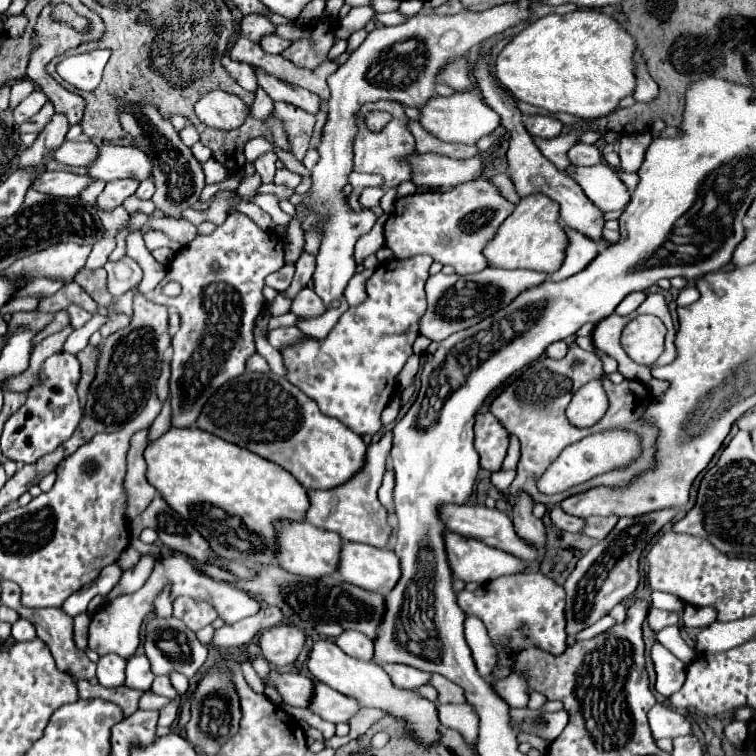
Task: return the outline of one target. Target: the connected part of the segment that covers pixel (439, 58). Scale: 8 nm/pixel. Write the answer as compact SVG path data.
M502 4L484 12L464 10L456 16L412 16L404 24L372 30L368 38L360 44L360 48L352 52L348 62L342 64L328 78L332 98L328 100L328 120L322 128L318 144L320 160L312 168L312 194L304 202L310 214L302 224L304 230L310 228L314 222L318 222L318 214L320 220L324 220L324 238L318 250L314 272L314 292L320 296L326 310L332 306L334 300L342 298L346 284L355 274L356 240L362 234L369 233L376 222L376 216L370 210L362 210L358 214L350 212L344 204L344 194L340 190L348 182L348 174L352 172L352 142L358 132L358 108L374 100L400 100L402 106L412 108L426 104L436 94L438 72L442 72L442 68L450 64L450 60L464 56L482 40L520 24L528 16L530 10L520 4Z

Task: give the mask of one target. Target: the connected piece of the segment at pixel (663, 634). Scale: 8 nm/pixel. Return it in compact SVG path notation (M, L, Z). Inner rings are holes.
M678 624L666 626L664 630L660 630L660 632L656 634L656 638L658 638L658 642L660 642L662 646L666 646L680 662L690 664L690 662L696 658L696 652L680 638L680 628L678 628Z

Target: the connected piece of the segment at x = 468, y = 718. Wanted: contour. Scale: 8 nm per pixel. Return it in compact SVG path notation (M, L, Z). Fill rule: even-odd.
M468 702L456 706L438 706L438 720L446 728L458 730L468 742L474 742L478 738L479 718Z

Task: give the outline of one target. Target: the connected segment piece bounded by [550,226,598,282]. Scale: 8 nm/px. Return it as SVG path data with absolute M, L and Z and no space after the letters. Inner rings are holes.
M564 226L564 232L566 232L566 238L568 238L568 246L566 246L566 252L564 252L564 262L562 262L560 270L550 274L550 278L556 280L556 282L580 272L598 254L598 246L588 236L582 236L580 232L574 232L568 226Z

